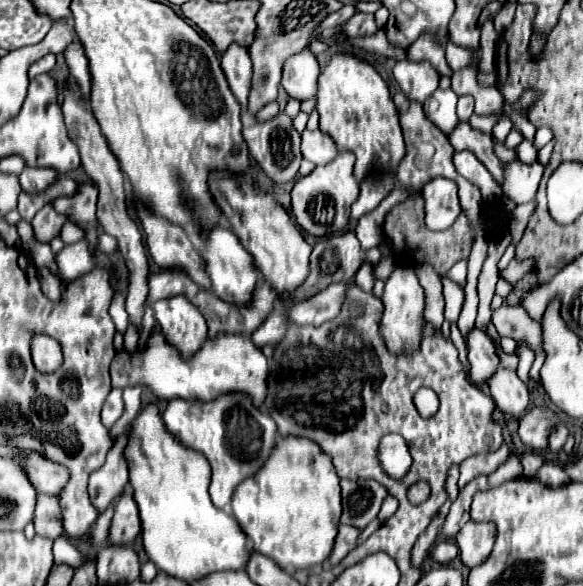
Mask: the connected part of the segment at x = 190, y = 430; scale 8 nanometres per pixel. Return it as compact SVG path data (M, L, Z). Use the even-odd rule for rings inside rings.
M219 394L211 402L175 398L167 402L163 422L187 448L205 454L209 460L213 472L209 494L217 508L225 508L231 502L235 486L261 468L277 440L275 422L251 402L249 394Z

